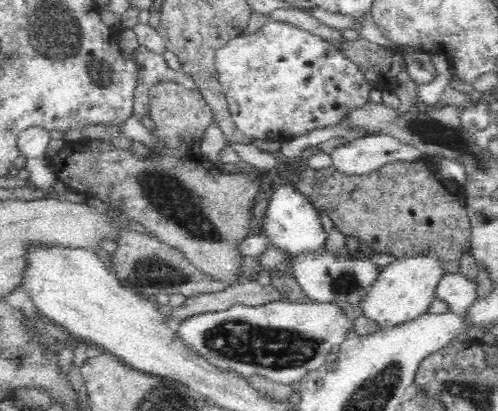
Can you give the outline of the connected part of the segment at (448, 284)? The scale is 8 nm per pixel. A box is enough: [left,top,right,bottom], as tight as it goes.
[436,271,477,317]

